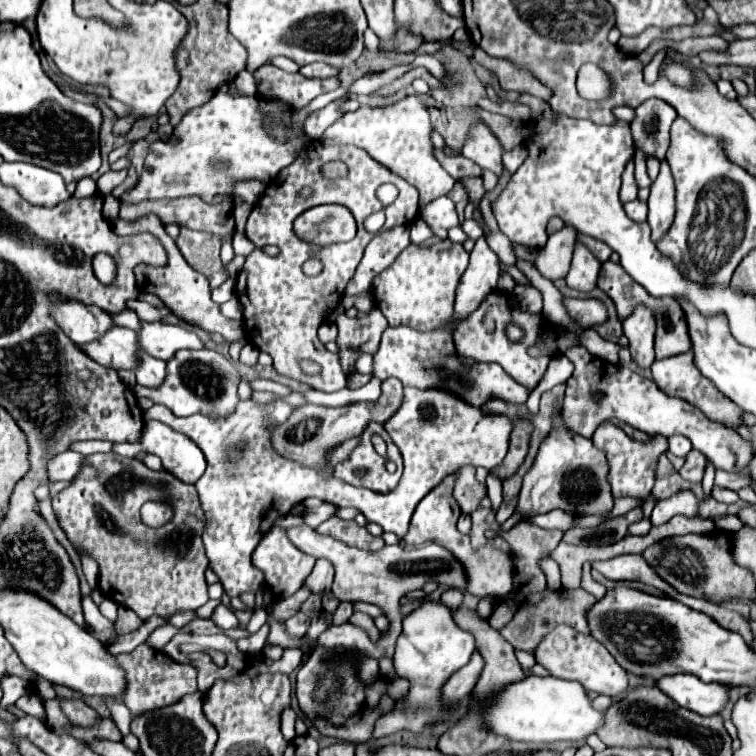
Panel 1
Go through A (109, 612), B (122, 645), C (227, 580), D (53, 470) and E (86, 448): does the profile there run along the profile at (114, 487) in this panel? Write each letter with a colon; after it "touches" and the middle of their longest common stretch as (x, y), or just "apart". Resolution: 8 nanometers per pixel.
A: touches (112, 599)
B: touches (156, 616)
C: touches (204, 525)
D: touches (78, 471)
E: touches (97, 452)

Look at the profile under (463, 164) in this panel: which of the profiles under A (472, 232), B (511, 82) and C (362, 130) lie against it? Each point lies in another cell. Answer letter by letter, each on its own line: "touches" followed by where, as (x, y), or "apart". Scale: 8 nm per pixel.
A: apart
B: apart
C: touches (442, 165)

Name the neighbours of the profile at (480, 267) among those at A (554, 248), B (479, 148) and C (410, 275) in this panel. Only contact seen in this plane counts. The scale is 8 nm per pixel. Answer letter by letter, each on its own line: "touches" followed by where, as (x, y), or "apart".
A: apart
B: apart
C: touches (459, 279)

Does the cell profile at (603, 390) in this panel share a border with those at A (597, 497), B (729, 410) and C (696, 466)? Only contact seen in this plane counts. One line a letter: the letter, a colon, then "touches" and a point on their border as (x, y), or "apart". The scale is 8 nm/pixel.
A: touches (571, 429)
B: touches (692, 405)
C: touches (701, 452)

